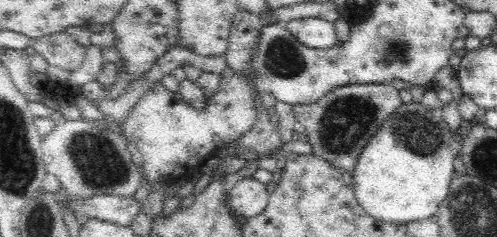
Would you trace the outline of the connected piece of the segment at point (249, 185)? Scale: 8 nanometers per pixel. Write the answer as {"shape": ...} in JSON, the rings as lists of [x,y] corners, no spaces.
{"shape":[[[244,177],[235,183],[226,201],[233,214],[251,218],[260,215],[269,202],[271,187],[254,177]]]}

